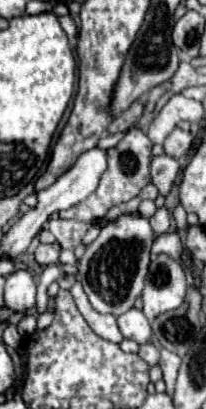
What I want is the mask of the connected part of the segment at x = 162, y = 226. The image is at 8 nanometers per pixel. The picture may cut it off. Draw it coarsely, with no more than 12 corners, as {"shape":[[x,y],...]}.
{"shape":[[165,207],[149,219],[153,239],[167,233],[169,213]]}

